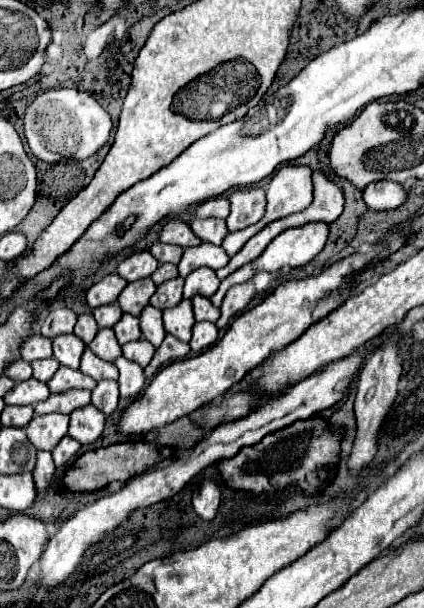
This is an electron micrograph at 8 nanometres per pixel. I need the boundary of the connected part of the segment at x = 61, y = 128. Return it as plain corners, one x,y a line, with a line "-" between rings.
60,88
38,94
24,112
24,136
32,154
44,162
58,162
62,158
84,160
102,148
112,130
108,112
86,92

